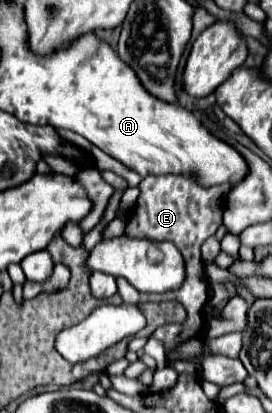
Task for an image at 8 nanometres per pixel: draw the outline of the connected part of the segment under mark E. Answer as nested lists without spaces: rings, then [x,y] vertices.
[[[158,175],[158,177],[146,177],[142,179],[140,187],[140,197],[134,205],[134,209],[128,213],[128,225],[126,225],[126,235],[128,237],[138,237],[138,239],[156,239],[156,241],[172,241],[178,251],[184,257],[184,267],[186,267],[186,279],[184,283],[168,293],[140,293],[136,291],[126,279],[116,277],[118,293],[124,299],[124,303],[138,303],[138,301],[180,301],[188,313],[186,321],[182,323],[170,323],[158,327],[152,337],[164,343],[166,353],[172,353],[176,347],[190,339],[202,339],[202,361],[210,355],[226,355],[226,357],[238,357],[240,347],[242,347],[242,333],[226,333],[220,337],[202,337],[202,329],[206,325],[204,319],[204,307],[208,301],[208,277],[204,273],[204,261],[200,255],[200,245],[216,233],[218,225],[222,223],[222,209],[224,209],[224,199],[228,195],[228,187],[200,187],[192,183],[192,179],[184,179],[178,175]]]

